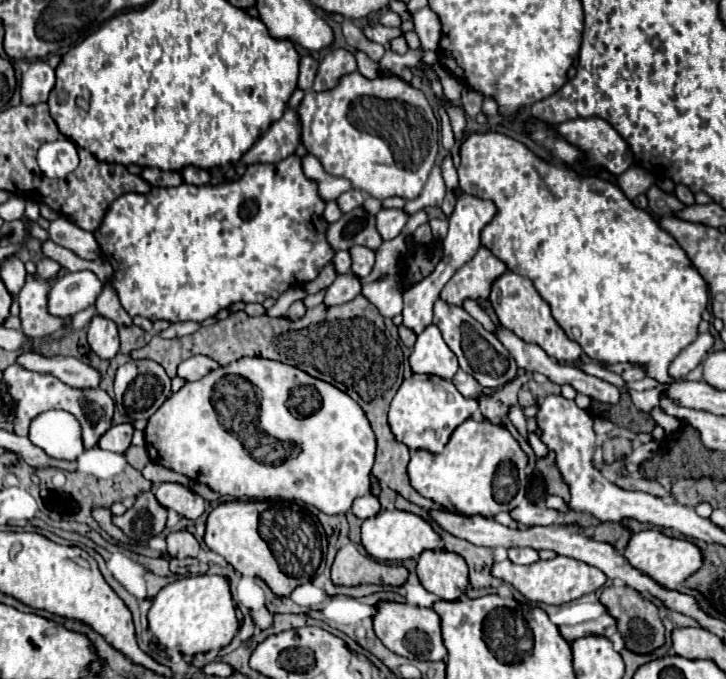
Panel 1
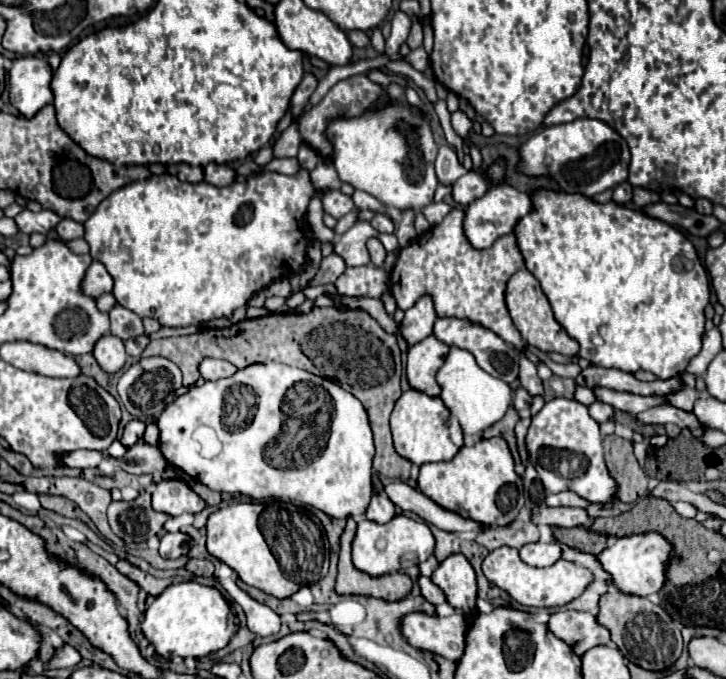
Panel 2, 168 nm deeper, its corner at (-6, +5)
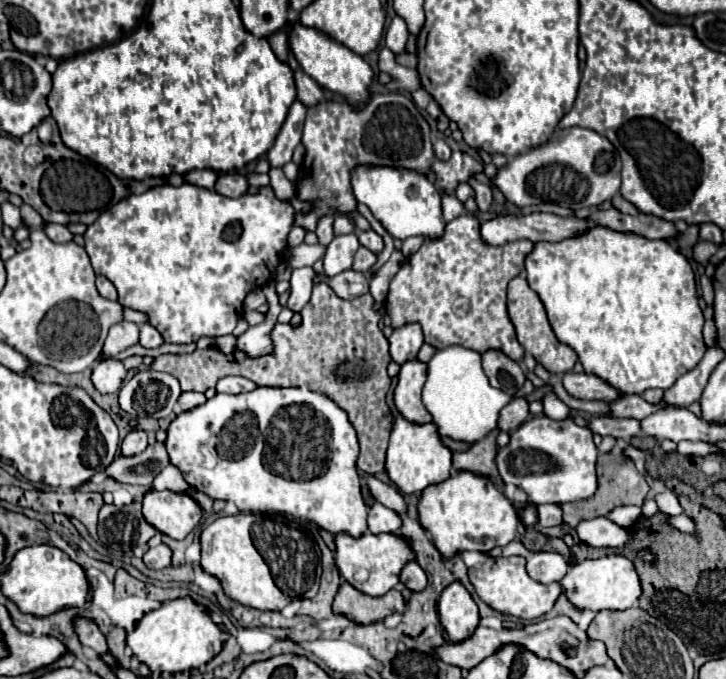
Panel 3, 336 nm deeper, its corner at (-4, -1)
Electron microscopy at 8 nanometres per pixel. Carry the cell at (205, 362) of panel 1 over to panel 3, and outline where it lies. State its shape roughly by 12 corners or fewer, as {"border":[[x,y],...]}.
{"border":[[225,376],[217,384],[217,392],[241,394],[257,388],[247,378]]}

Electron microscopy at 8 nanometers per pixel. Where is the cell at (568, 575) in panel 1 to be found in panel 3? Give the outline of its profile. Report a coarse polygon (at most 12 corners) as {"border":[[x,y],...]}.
{"border":[[487,558],[467,568],[493,610],[535,620],[559,584],[539,584],[525,558]]}

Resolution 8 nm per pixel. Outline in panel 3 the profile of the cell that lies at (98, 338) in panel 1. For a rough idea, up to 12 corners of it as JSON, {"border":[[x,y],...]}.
{"border":[[119,360],[93,368],[101,394],[119,392],[127,370]]}

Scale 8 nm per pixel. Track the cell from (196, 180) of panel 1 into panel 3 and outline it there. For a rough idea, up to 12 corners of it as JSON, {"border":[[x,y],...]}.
{"border":[[221,174],[215,190],[229,198],[243,196],[249,188],[241,174]]}

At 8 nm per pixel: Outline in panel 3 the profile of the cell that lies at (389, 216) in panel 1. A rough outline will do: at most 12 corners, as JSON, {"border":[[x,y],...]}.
{"border":[[357,232],[359,244],[381,254],[383,240],[377,232]]}

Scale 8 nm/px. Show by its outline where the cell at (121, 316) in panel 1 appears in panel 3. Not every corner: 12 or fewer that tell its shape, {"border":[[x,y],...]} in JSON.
{"border":[[125,320],[109,330],[103,354],[137,344],[139,326]]}

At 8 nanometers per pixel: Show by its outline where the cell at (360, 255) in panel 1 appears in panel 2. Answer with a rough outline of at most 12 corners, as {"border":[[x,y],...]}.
{"border":[[359,220],[335,240],[347,266],[371,262],[367,240],[377,230]]}

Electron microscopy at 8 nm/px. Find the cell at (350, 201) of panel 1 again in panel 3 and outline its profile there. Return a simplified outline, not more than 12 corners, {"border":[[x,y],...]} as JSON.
{"border":[[333,216],[321,218],[315,234],[321,246],[335,238]]}

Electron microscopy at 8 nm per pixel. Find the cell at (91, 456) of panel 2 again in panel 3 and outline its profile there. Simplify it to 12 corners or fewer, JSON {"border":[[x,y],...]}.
{"border":[[165,444],[115,458],[105,472],[117,482],[151,486],[169,464]]}

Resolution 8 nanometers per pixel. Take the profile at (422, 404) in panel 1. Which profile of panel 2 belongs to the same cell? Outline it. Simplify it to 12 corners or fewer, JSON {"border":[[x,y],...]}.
{"border":[[409,388],[391,414],[413,464],[451,460],[463,430],[439,396]]}

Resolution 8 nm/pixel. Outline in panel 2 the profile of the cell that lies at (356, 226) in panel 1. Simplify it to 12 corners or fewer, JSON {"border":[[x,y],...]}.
{"border":[[369,238],[371,262],[383,268],[387,250],[379,238]]}

